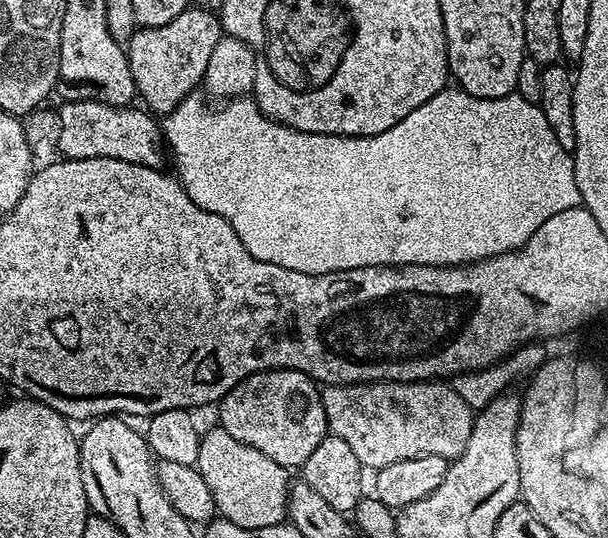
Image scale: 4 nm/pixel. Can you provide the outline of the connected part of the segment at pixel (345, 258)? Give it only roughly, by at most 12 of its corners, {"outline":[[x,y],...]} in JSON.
{"outline":[[518,92],[375,137],[186,97],[176,176],[301,273],[469,265],[582,205]]}

